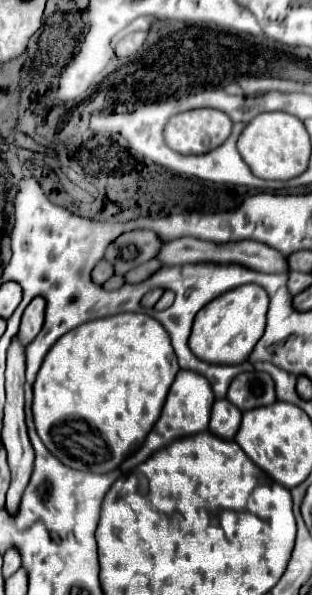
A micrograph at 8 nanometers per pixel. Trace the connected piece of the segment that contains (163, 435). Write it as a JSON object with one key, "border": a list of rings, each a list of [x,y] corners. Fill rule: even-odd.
{"border":[[[179,370],[177,378],[175,378],[175,382],[169,390],[169,396],[167,396],[167,402],[163,406],[161,418],[157,420],[157,424],[153,426],[153,430],[145,438],[143,446],[121,464],[121,470],[123,472],[133,470],[137,464],[145,462],[155,450],[167,446],[169,442],[173,442],[177,438],[191,436],[191,434],[197,434],[197,432],[205,432],[207,426],[209,426],[209,412],[211,412],[213,402],[215,402],[215,396],[213,396],[211,384],[205,380],[205,376],[201,376],[197,372],[189,372],[189,370]]]}

